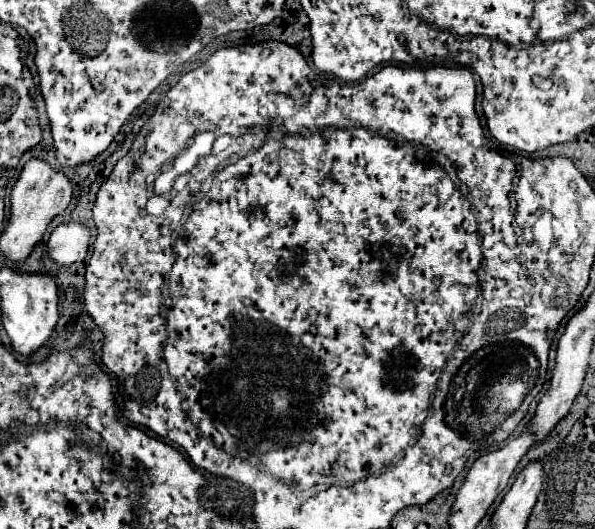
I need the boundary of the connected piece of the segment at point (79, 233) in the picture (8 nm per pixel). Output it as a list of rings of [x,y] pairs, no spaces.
[[[60,224],[50,234],[46,242],[48,256],[60,268],[70,268],[76,262],[82,262],[88,254],[90,232],[84,224]]]

